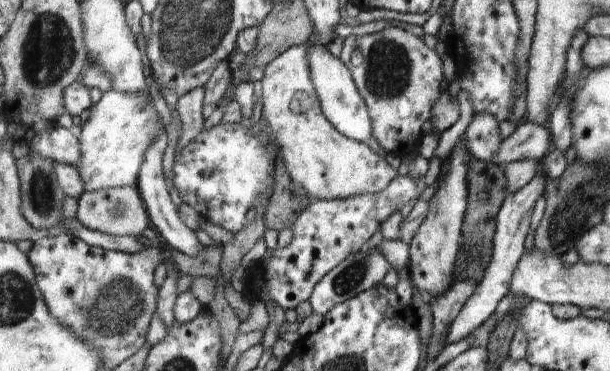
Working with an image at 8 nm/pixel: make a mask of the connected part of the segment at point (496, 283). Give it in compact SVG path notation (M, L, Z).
M540 166L538 174L521 191L506 195L496 216L495 234L493 234L492 242L493 250L491 250L492 254L489 266L487 266L487 270L483 274L483 280L477 284L473 296L461 308L459 314L457 314L457 318L451 322L447 338L445 338L446 345L455 344L463 340L475 329L479 328L495 312L499 302L509 292L509 285L511 284L515 268L517 268L517 263L527 250L525 248L525 241L529 232L534 204L542 197L543 188L545 188L545 182L547 181L548 178L545 176L543 167Z

